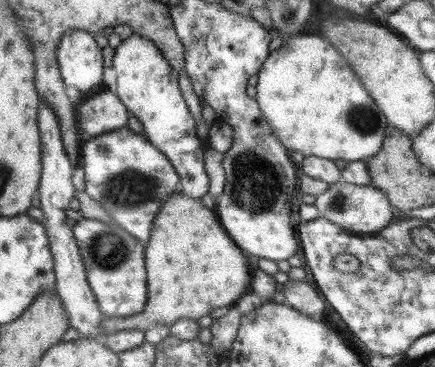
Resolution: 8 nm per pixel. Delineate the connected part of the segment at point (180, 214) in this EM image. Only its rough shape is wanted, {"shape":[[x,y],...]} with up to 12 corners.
{"shape":[[163,199],[143,250],[147,301],[106,335],[233,306],[252,270],[215,211]]}

